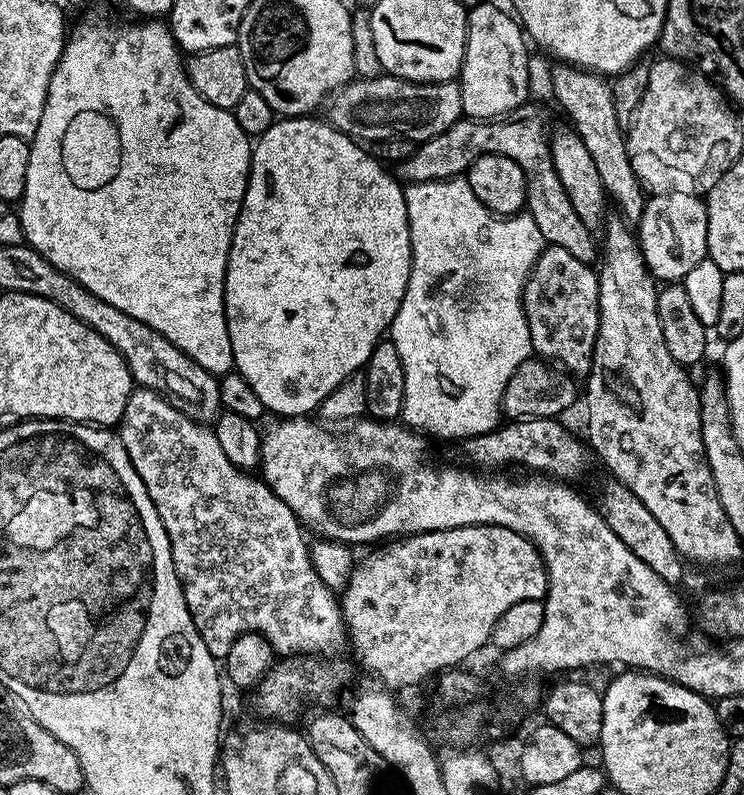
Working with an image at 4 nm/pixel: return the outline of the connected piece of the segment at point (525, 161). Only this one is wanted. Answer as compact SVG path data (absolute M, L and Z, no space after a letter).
M535 102L523 104L515 108L508 116L497 116L495 120L474 120L461 118L454 122L442 134L416 144L414 154L398 165L398 176L408 184L430 182L431 180L450 180L460 178L468 171L475 160L483 156L505 156L518 166L522 166L522 174L526 178L527 211L538 222L538 230L542 230L545 241L554 246L562 246L562 250L574 254L578 262L592 264L598 256L598 244L592 241L593 233L582 224L582 219L574 212L570 198L566 196L558 174L555 173L554 162L551 161L549 144L550 129L544 112Z

